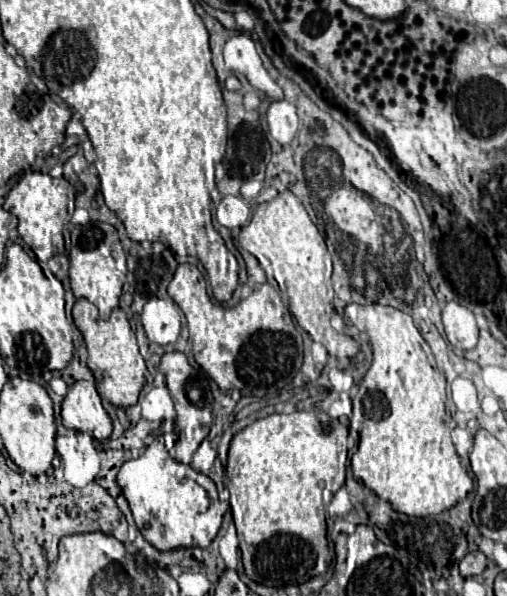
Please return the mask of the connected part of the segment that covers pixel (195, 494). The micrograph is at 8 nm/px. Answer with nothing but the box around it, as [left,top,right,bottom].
[118,433,222,551]

